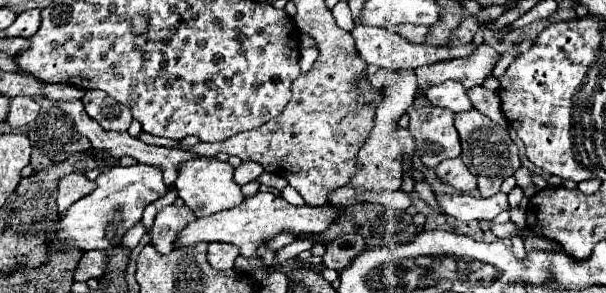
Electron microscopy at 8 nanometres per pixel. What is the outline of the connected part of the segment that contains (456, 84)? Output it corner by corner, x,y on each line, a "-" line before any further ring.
444,81
440,85
434,85
426,91
426,97
432,105
446,107
454,113
462,113
462,111
472,109
472,103
466,95
466,89
460,81

